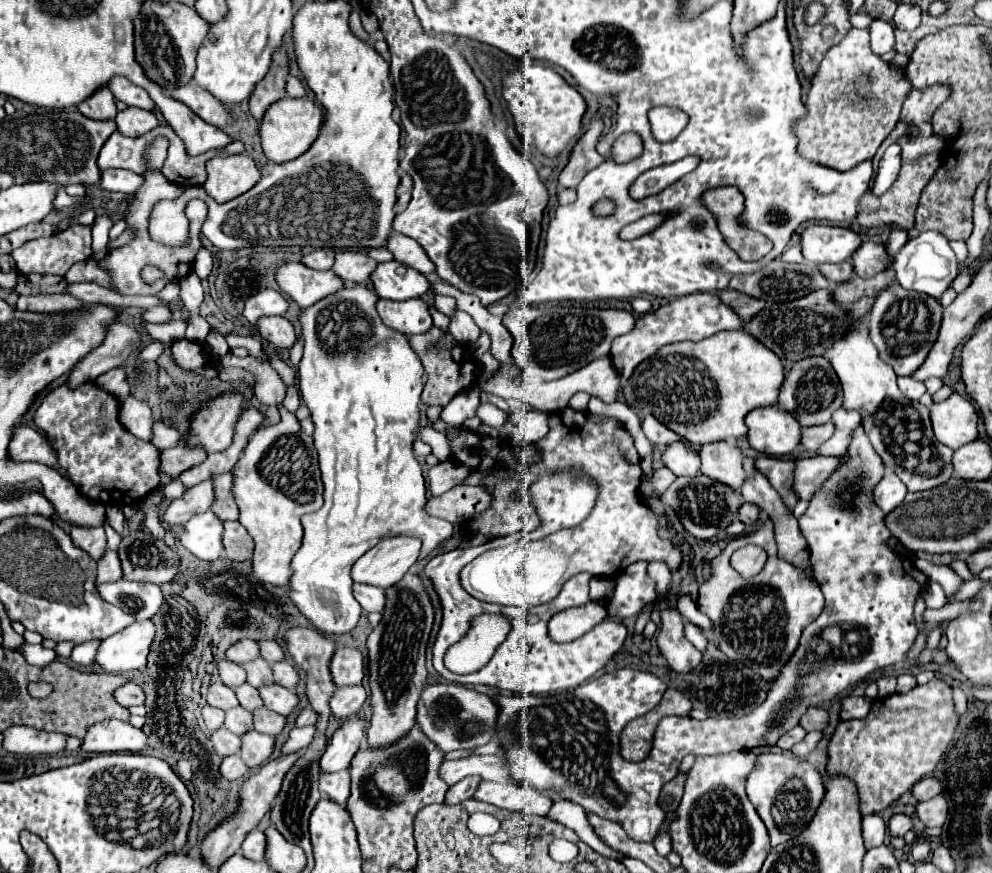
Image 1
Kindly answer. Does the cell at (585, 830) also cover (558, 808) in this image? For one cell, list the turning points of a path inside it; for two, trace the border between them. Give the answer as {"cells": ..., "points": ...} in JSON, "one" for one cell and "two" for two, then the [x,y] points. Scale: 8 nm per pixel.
{"cells":"one","points":[[573,817]]}

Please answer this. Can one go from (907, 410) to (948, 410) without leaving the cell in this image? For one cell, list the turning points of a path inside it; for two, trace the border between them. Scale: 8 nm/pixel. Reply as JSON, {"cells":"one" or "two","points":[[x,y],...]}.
{"cells":"two","points":[[929,409],[936,440],[945,444],[953,451]]}

